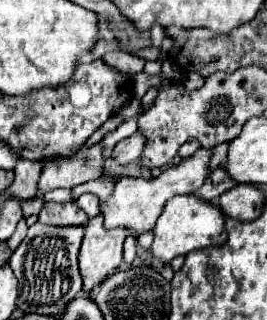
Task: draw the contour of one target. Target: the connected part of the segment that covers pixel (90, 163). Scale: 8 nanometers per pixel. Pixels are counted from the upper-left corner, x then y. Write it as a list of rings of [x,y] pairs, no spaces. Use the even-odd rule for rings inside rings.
[[[92,145],[70,159],[56,159],[46,165],[40,177],[40,193],[64,187],[72,189],[80,183],[100,179],[104,175],[102,145]]]

